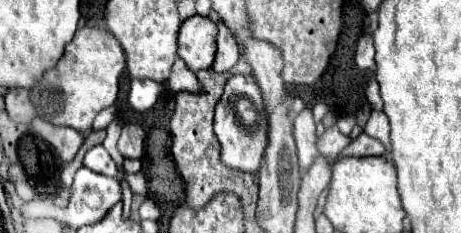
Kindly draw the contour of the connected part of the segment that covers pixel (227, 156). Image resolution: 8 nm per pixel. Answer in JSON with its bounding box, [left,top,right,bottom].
[214,77,268,173]

